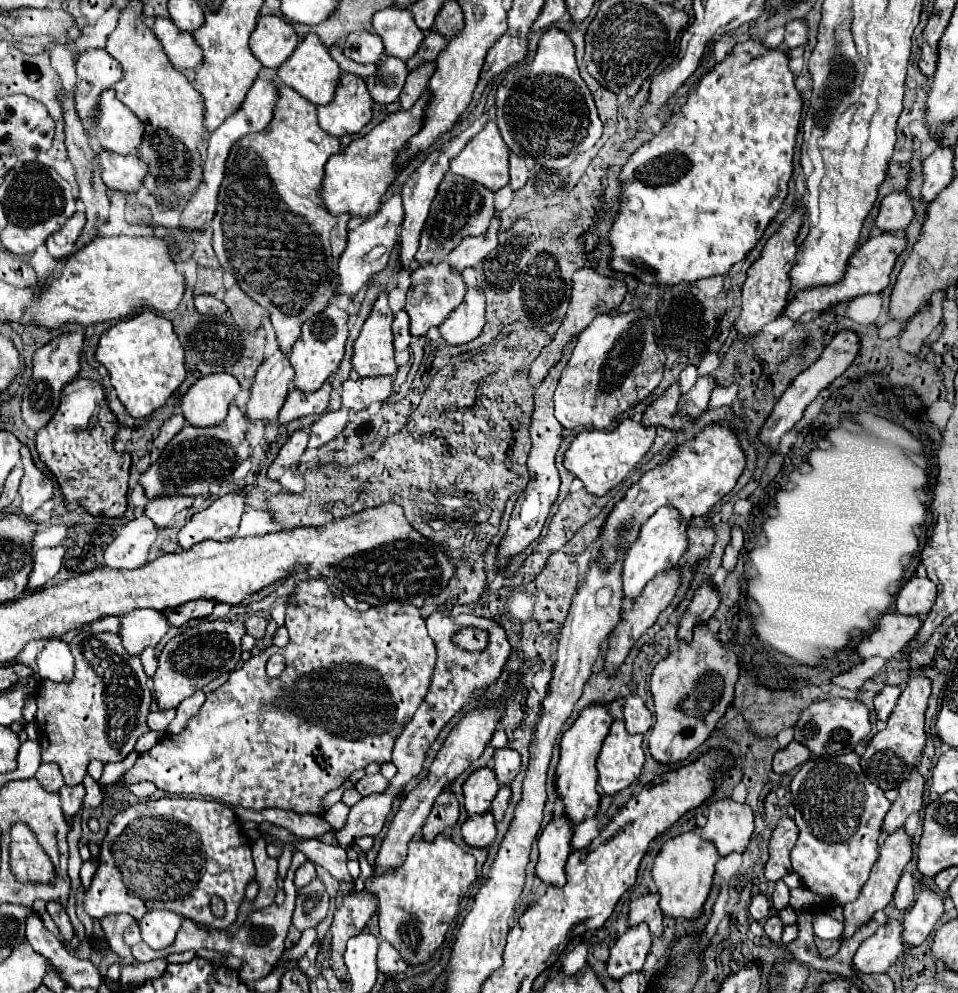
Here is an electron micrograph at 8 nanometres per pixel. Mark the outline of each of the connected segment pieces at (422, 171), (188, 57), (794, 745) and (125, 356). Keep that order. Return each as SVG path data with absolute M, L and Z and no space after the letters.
M483 117L479 121L475 121L465 133L461 133L459 137L453 137L451 141L443 143L439 149L435 149L433 153L429 153L425 157L425 161L409 175L409 179L405 181L403 185L403 191L401 191L401 197L403 197L403 207L405 207L405 221L401 225L401 265L409 265L415 257L415 249L417 249L417 243L419 243L419 233L425 225L425 219L427 219L427 213L429 213L429 207L431 207L431 201L437 193L437 187L439 183L445 179L445 175L449 173L449 161L453 157L457 157L461 153L461 149L467 145L467 141L477 135L483 127Z
M157 17L153 31L159 37L175 69L195 69L197 65L203 63L203 51L197 45L193 33L181 31L171 19L163 17Z
M791 741L785 749L779 749L773 759L773 771L775 773L787 773L799 765L803 765L809 759L811 751L801 745L799 741Z
M153 311L137 313L131 319L123 319L117 325L113 325L111 329L107 329L99 337L99 345L95 349L95 359L99 365L103 365L109 371L111 385L117 391L119 401L125 405L125 409L131 417L151 415L155 409L165 405L165 401L171 397L171 393L185 379L185 353L183 353L183 347L177 339L175 331L173 331L173 325L169 319L165 319L163 315L153 313Z

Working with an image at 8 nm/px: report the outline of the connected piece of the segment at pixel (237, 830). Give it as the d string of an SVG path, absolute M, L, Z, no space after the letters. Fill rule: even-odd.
M165 797L157 801L149 799L131 805L113 817L109 831L101 843L97 873L93 875L93 881L83 897L83 909L89 917L97 921L101 921L105 915L111 913L127 913L139 921L151 909L169 909L207 927L227 929L229 925L235 923L239 905L245 895L245 887L253 879L255 867L251 857L251 841L241 831L241 823L237 815L231 813L231 807L209 799L185 799L185 797ZM211 895L217 895L225 901L227 913L223 919L217 919L211 913L209 909Z

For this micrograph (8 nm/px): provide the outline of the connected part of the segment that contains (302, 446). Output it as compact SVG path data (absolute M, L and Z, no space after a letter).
M303 429L295 431L295 433L289 437L289 441L279 449L277 459L275 459L275 461L271 463L271 467L267 469L267 477L277 481L285 471L289 471L293 465L297 465L297 463L301 461L303 451L307 449L307 439L309 439L309 435L307 435Z

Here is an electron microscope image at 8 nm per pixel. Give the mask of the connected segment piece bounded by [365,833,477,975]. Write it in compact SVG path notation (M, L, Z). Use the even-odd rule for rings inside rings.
M443 833L433 841L425 841L423 837L413 839L409 843L409 855L399 867L387 869L377 879L369 877L365 889L379 897L379 929L381 937L387 939L379 943L379 971L389 975L401 973L407 969L407 963L427 961L443 943L451 921L459 913L461 897L475 877L475 857Z

